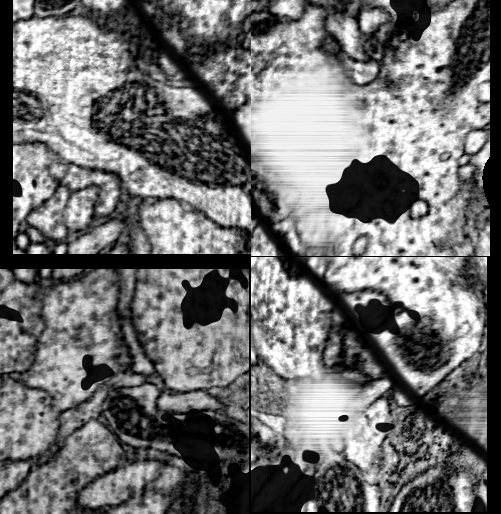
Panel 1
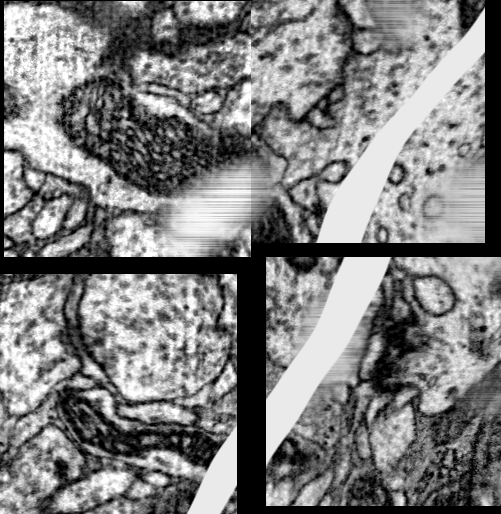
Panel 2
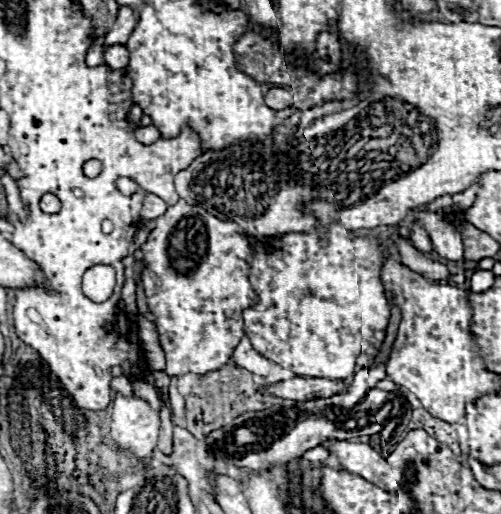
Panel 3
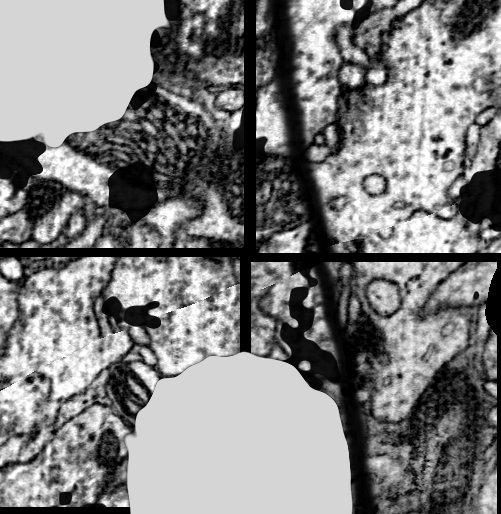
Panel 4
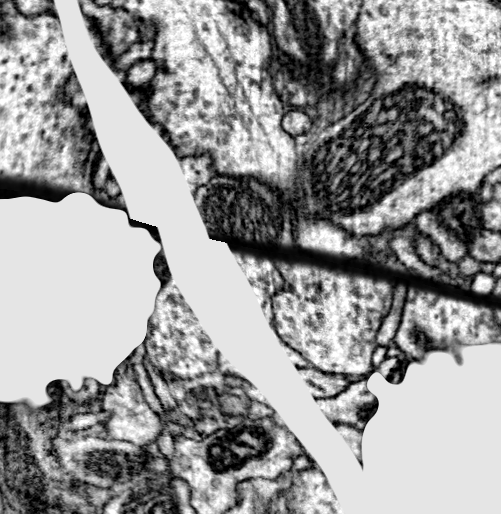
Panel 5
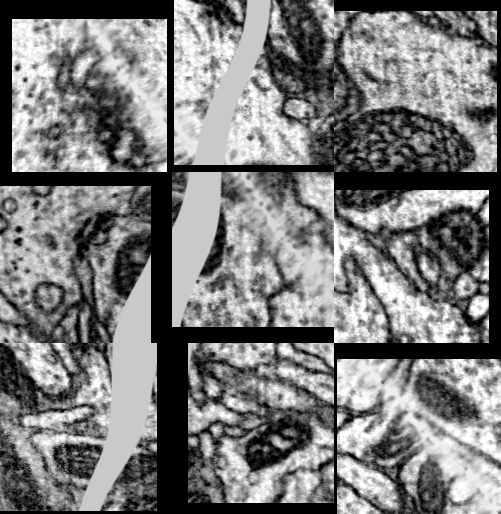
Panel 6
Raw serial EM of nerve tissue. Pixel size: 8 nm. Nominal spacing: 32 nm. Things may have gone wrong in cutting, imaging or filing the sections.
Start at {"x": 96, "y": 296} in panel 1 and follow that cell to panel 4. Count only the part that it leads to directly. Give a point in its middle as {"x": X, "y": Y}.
{"x": 56, "y": 343}

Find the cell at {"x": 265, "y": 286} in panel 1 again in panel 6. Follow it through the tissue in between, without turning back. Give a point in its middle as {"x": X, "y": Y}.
{"x": 218, "y": 262}

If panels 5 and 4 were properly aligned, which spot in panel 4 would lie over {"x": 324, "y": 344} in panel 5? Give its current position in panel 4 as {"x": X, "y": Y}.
{"x": 208, "y": 347}

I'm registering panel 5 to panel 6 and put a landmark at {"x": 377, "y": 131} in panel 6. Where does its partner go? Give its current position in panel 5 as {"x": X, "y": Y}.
{"x": 381, "y": 120}

